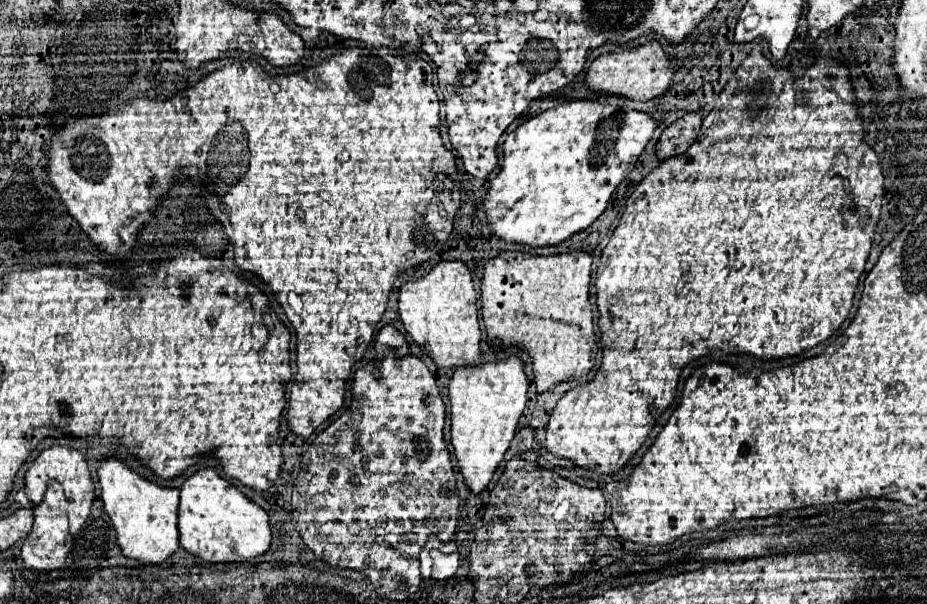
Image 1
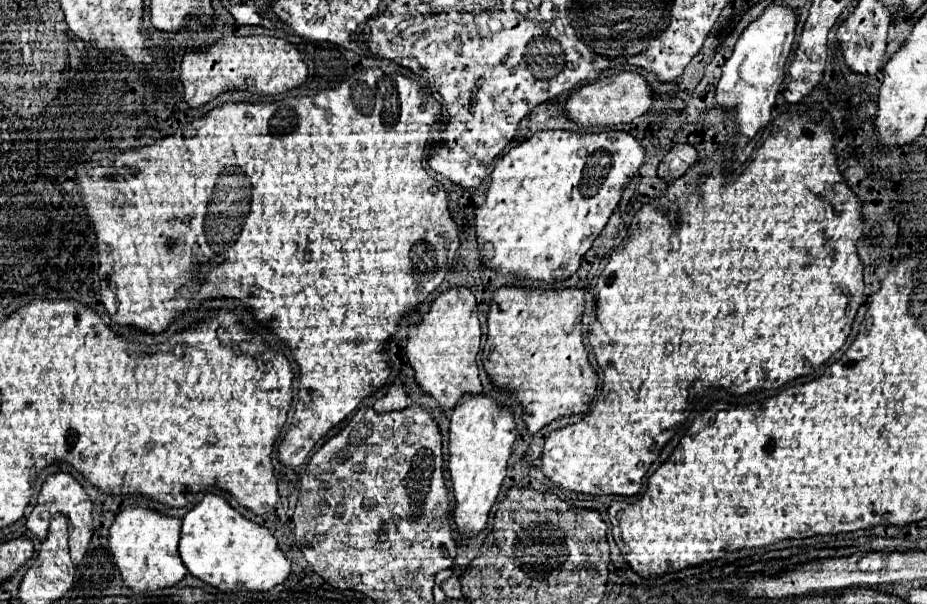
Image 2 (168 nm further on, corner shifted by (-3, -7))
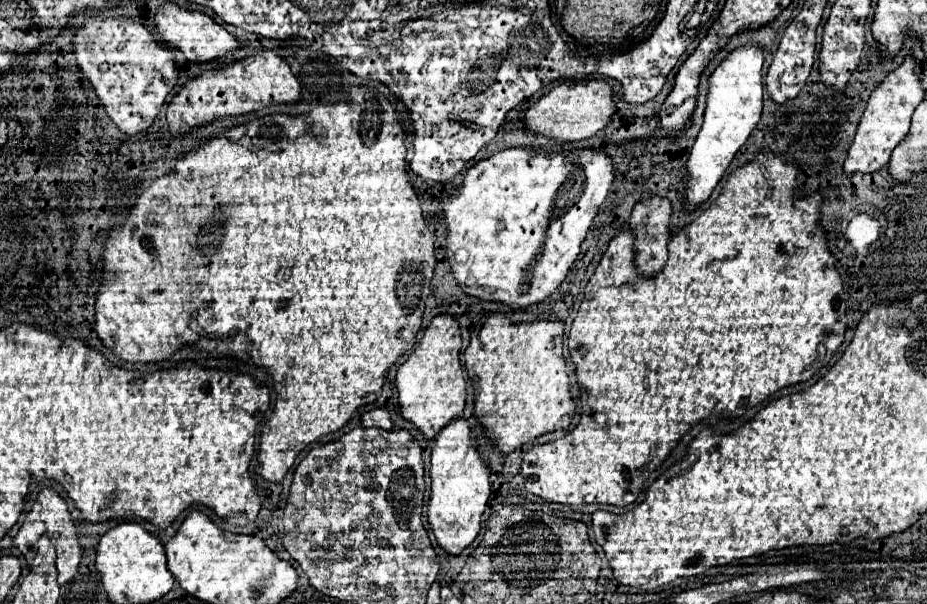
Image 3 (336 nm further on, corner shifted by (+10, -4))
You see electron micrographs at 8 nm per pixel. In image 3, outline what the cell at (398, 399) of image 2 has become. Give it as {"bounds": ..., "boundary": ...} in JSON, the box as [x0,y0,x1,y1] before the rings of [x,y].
{"bounds":[361,409,393,431],"boundary":[[[373,409],[373,411],[363,413],[361,427],[365,427],[365,429],[367,427],[379,427],[379,429],[385,429],[385,431],[391,431],[393,429],[387,409]]]}

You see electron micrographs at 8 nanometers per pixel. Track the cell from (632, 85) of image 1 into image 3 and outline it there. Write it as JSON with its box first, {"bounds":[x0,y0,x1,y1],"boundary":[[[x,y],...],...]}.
{"bounds":[525,81,617,143],"boundary":[[[583,81],[583,83],[561,83],[533,103],[525,113],[525,129],[551,137],[555,143],[575,143],[593,137],[601,131],[615,113],[617,95],[605,81]]]}

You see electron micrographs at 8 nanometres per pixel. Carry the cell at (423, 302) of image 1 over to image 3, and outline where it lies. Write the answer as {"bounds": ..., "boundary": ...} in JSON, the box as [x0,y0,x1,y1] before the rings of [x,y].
{"bounds":[397,315,465,439],"boundary":[[[439,315],[427,327],[421,343],[397,371],[397,393],[401,417],[423,433],[425,439],[435,439],[439,431],[453,419],[463,415],[465,379],[459,363],[461,331],[451,315]]]}

